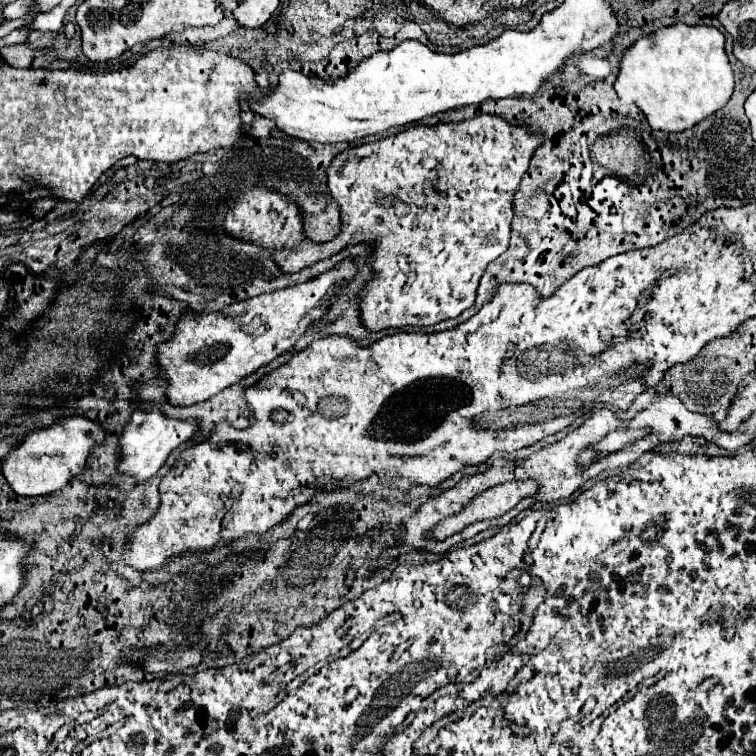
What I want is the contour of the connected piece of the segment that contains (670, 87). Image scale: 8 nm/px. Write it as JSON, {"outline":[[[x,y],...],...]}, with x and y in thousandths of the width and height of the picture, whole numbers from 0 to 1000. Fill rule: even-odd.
{"outline":[[[897,30],[873,38],[860,49],[849,49],[828,67],[812,118],[825,136],[844,139],[849,144],[862,171],[907,173],[937,152],[955,144],[971,123],[971,94],[958,67],[958,46],[947,36]]]}

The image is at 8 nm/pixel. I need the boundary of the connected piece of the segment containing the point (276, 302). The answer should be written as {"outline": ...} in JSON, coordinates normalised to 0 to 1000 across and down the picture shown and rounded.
{"outline":[[[460,340],[460,343],[450,345],[442,356],[437,356],[405,374],[394,374],[389,380],[378,380],[378,382],[370,382],[370,385],[362,385],[354,390],[344,390],[344,393],[325,396],[320,401],[310,401],[288,414],[283,414],[283,411],[257,414],[257,411],[246,409],[241,422],[235,425],[230,446],[209,459],[209,483],[220,491],[217,499],[222,501],[222,517],[220,517],[222,530],[228,536],[257,536],[257,533],[272,530],[272,528],[283,525],[286,520],[317,507],[328,496],[339,493],[344,485],[354,483],[368,470],[386,464],[389,454],[437,411],[437,406],[444,398],[444,393],[450,390],[450,385],[458,382],[458,377],[471,364],[474,364],[474,356],[468,351],[468,343]]]}

